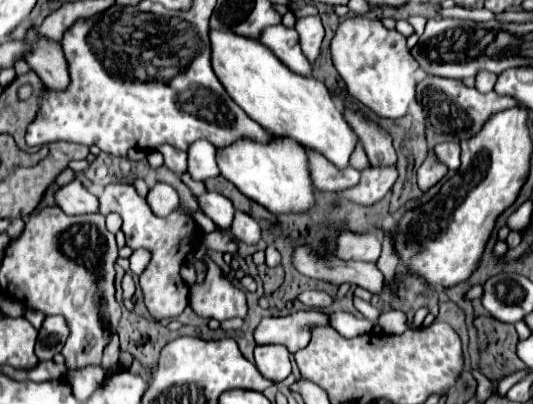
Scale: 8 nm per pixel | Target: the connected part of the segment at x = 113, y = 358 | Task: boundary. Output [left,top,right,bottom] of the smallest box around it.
[102,335,120,368]

